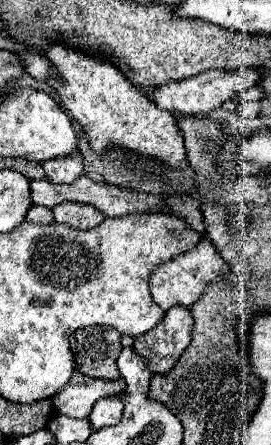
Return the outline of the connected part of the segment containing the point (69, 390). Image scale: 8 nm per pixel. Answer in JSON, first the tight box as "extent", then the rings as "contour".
{"extent":[52,366,126,418],"contour":[[[74,366],[70,382],[64,386],[60,394],[52,398],[56,413],[70,416],[71,418],[86,418],[98,398],[104,396],[116,396],[124,392],[126,382],[120,380],[94,380],[78,372],[78,366]]]}

